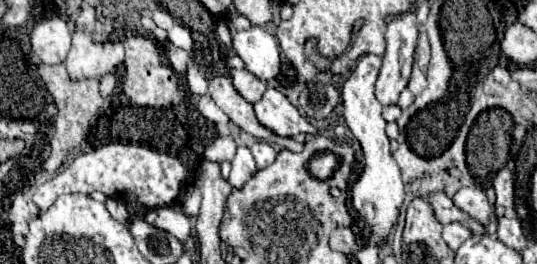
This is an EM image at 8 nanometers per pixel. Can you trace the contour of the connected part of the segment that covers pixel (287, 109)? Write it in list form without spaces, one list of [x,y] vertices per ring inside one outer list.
[[[268,88],[264,92],[264,98],[254,103],[253,107],[260,124],[280,136],[294,138],[300,132],[312,134],[312,124],[300,116],[300,112],[288,102],[282,92],[274,88]]]

